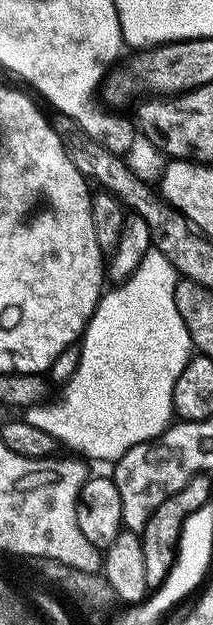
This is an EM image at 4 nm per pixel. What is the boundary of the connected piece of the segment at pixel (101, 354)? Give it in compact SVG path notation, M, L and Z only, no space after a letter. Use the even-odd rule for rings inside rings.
M150 247L148 251L142 254L137 269L118 288L110 287L97 303L79 344L79 366L64 385L65 398L61 404L46 402L35 408L26 408L23 412L23 418L31 422L31 426L51 434L58 445L65 447L66 444L74 448L69 450L84 454L90 461L115 462L127 454L127 450L149 444L164 434L175 416L175 382L179 382L179 374L183 374L195 352L193 340L179 314L179 306L175 306L175 286L179 273L158 248Z

